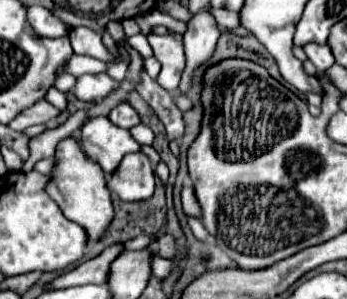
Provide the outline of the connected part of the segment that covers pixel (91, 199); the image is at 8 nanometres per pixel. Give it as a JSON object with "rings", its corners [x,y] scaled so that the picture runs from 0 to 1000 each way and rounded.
{"rings":[[[190,462],[190,468],[167,475],[161,528],[167,528],[167,548],[150,569],[150,595],[133,622],[133,642],[144,649],[150,669],[167,676],[167,689],[179,696],[179,709],[196,736],[213,736],[219,749],[231,749],[248,769],[254,816],[282,809],[294,796],[294,783],[305,776],[305,756],[329,729],[329,696],[323,696],[317,635],[305,622],[300,575],[277,542],[265,542],[231,502],[231,482],[213,462]]]}

